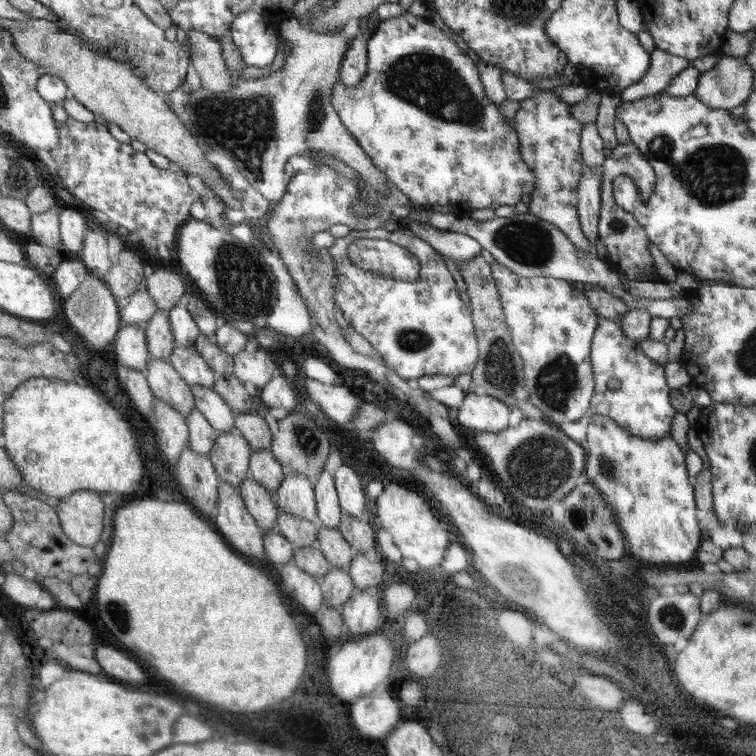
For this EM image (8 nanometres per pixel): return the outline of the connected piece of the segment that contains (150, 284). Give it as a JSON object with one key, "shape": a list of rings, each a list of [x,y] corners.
{"shape":[[[154,269],[152,275],[147,278],[146,287],[150,298],[154,300],[160,311],[169,312],[174,305],[185,300],[187,296],[186,284],[180,275],[171,270]]]}

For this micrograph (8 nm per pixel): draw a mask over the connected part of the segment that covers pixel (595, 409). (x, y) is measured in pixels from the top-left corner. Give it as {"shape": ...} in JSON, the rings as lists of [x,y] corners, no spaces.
{"shape":[[[599,319],[591,344],[591,363],[595,373],[595,396],[589,414],[607,416],[634,436],[645,439],[663,439],[670,435],[676,410],[670,406],[670,387],[666,384],[664,366],[649,358],[637,341],[626,337],[616,321]]]}

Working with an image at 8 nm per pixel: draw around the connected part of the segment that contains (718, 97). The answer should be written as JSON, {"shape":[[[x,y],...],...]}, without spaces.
{"shape":[[[725,57],[718,60],[712,70],[704,72],[698,77],[696,97],[704,102],[710,109],[723,109],[731,111],[738,106],[743,106],[755,91],[755,70],[743,58]]]}

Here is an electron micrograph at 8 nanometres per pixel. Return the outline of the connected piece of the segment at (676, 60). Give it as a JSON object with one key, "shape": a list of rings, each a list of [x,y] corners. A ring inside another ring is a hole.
{"shape":[[[655,49],[651,54],[651,70],[640,82],[624,88],[619,95],[624,102],[636,102],[636,100],[659,94],[668,89],[674,77],[691,66],[692,62],[684,58]]]}

